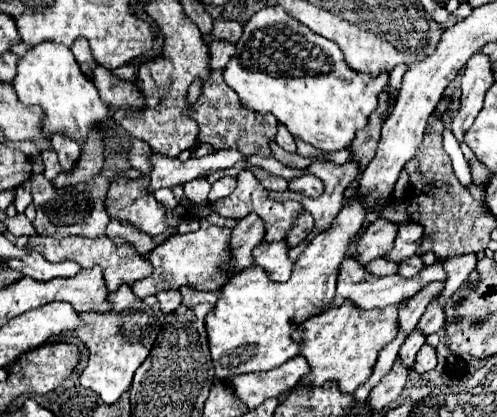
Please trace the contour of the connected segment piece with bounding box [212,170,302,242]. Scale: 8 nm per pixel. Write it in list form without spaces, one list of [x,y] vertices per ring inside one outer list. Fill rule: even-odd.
[[[242,170],[238,174],[238,186],[236,186],[236,190],[230,196],[226,196],[224,200],[214,202],[212,210],[218,212],[224,218],[234,218],[234,220],[242,220],[244,216],[256,212],[260,216],[260,220],[264,220],[264,240],[266,242],[276,242],[276,240],[284,240],[284,236],[292,228],[296,216],[300,214],[302,204],[294,202],[294,200],[288,200],[288,202],[276,202],[276,200],[272,200],[268,196],[268,192],[260,186],[260,182],[256,180],[256,176],[250,170]]]

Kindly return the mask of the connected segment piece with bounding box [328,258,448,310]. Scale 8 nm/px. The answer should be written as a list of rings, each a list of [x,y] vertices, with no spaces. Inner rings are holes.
[[[346,258],[342,264],[340,264],[340,272],[338,272],[338,288],[336,288],[336,296],[332,298],[332,304],[328,308],[338,308],[340,304],[344,304],[344,300],[350,300],[356,308],[360,310],[372,310],[372,308],[384,308],[384,306],[392,306],[392,304],[400,304],[404,300],[410,300],[412,296],[416,296],[426,284],[430,282],[444,282],[448,276],[446,276],[446,270],[440,262],[434,262],[432,266],[426,266],[422,268],[416,276],[412,278],[402,278],[398,274],[394,276],[382,276],[382,278],[376,278],[372,274],[368,274],[364,270],[364,266],[360,262],[356,262],[354,258]]]

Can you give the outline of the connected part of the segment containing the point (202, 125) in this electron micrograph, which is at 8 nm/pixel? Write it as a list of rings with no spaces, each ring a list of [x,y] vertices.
[[[212,70],[208,80],[204,82],[204,92],[198,102],[192,106],[192,118],[198,124],[198,142],[212,146],[212,150],[238,150],[244,156],[258,154],[270,158],[270,142],[276,136],[278,122],[272,114],[256,114],[244,106],[240,106],[236,92],[228,88],[222,80],[222,70]]]

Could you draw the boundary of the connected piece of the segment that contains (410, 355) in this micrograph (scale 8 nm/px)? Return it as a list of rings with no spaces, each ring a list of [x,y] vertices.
[[[412,332],[408,338],[406,338],[406,342],[402,344],[402,348],[400,348],[400,360],[404,362],[404,366],[406,368],[410,368],[412,364],[414,364],[414,356],[418,354],[418,350],[422,348],[422,344],[426,342],[426,336],[422,334],[422,332]]]

